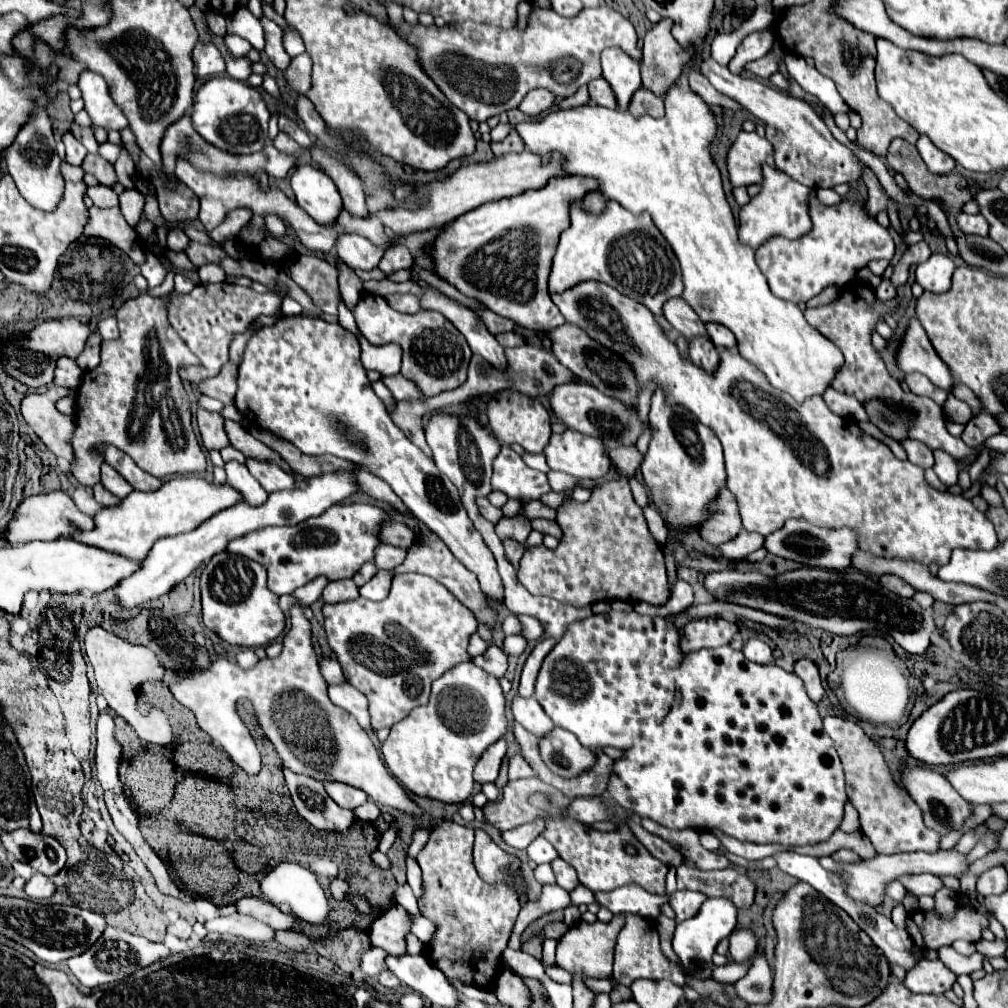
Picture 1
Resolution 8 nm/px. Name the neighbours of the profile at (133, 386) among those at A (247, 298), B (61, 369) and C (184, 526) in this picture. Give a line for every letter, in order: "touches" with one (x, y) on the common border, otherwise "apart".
A: touches (181, 340)
B: touches (80, 379)
C: touches (181, 475)

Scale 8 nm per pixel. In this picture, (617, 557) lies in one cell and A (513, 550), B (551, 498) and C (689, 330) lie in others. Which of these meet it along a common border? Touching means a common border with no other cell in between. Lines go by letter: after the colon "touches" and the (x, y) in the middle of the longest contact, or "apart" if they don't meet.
A: touches (520, 558)
B: touches (563, 503)
C: apart

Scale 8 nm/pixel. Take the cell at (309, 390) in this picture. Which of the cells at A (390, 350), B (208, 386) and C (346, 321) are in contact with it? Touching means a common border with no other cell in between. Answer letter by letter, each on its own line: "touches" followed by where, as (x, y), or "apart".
A: touches (360, 354)
B: touches (236, 384)
C: touches (347, 329)

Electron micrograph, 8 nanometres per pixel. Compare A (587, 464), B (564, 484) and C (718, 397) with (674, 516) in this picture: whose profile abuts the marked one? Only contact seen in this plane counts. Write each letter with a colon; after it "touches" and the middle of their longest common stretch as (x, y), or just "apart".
A: apart
B: apart
C: touches (703, 424)

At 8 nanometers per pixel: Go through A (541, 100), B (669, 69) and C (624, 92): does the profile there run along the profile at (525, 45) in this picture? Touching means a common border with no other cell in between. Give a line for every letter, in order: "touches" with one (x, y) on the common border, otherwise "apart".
A: touches (538, 88)
B: touches (641, 55)
C: touches (622, 50)

